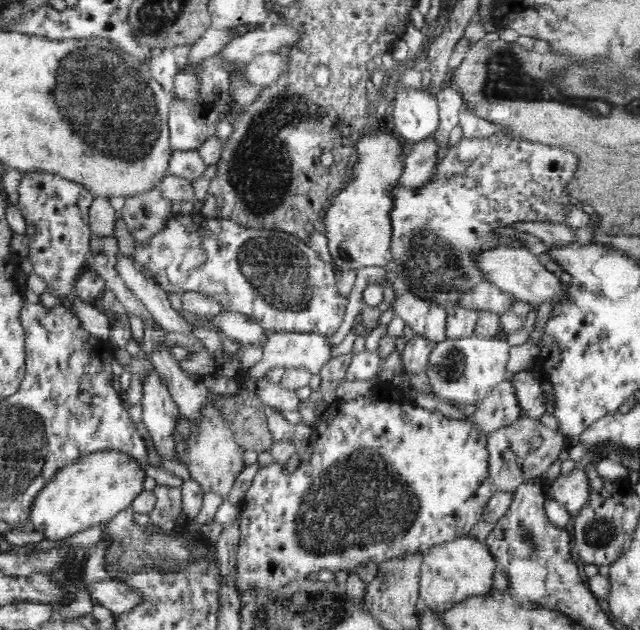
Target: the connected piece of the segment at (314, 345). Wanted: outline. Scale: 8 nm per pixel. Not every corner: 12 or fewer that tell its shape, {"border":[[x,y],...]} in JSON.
{"border":[[274,333],[249,374],[320,374],[332,348],[318,333]]}

